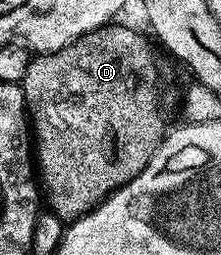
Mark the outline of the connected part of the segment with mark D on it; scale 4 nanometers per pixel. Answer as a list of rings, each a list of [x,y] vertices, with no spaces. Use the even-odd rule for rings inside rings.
[[[117,25],[101,26],[89,34],[79,36],[71,44],[67,44],[67,48],[59,48],[59,52],[30,57],[27,72],[19,83],[21,91],[25,93],[27,114],[31,119],[31,134],[35,139],[35,166],[39,171],[39,186],[43,191],[44,201],[45,198],[49,201],[48,209],[66,224],[82,218],[89,210],[94,210],[103,199],[114,194],[123,184],[127,184],[135,176],[139,176],[139,172],[143,172],[143,168],[147,168],[151,156],[155,156],[159,144],[165,139],[167,133],[165,114],[161,111],[161,62],[157,59],[156,52],[153,51],[154,43],[129,26]],[[137,106],[149,106],[149,127],[145,127],[144,116],[136,114]]]

